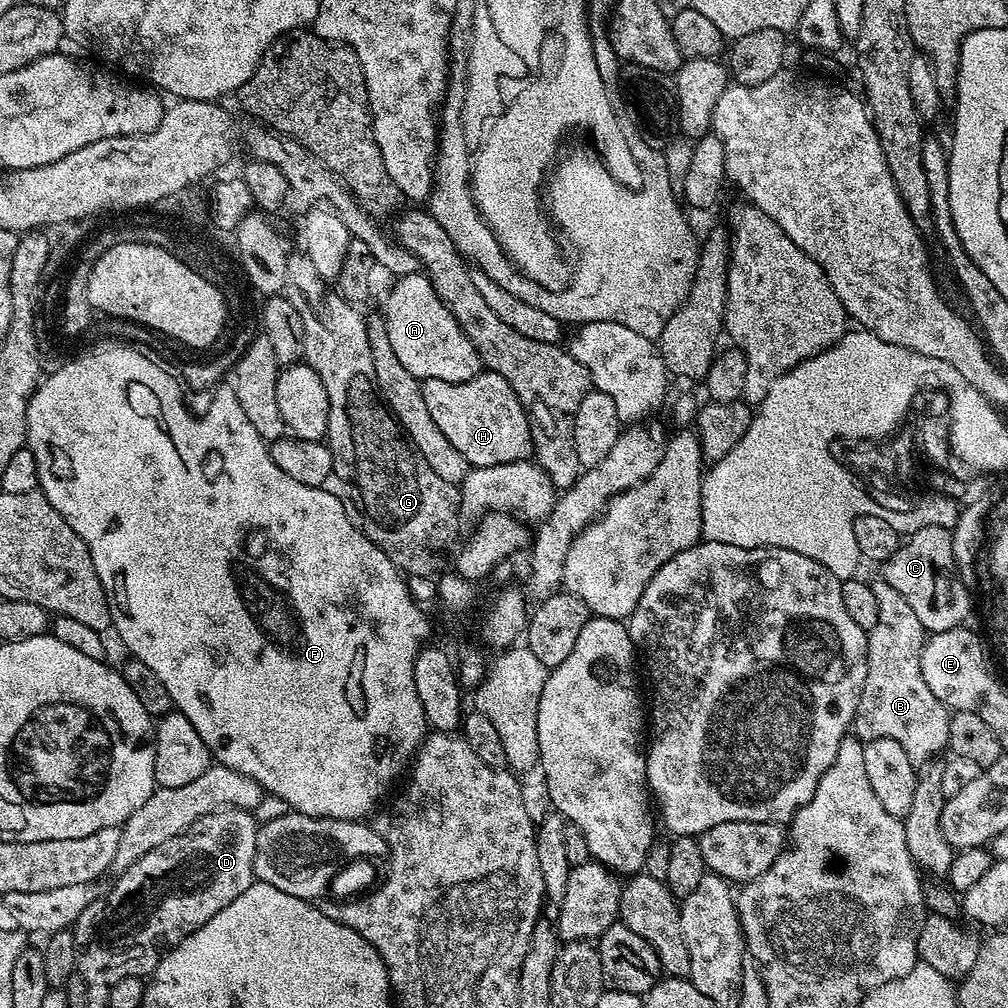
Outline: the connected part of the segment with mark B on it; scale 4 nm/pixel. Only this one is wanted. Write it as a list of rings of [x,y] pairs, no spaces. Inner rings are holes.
[[[881,578],[871,581],[874,598],[878,601],[878,623],[874,630],[868,633],[868,665],[866,666],[866,682],[862,686],[860,701],[856,707],[856,720],[864,723],[868,740],[878,738],[894,738],[910,754],[910,762],[923,766],[941,751],[945,751],[948,743],[948,718],[949,708],[938,698],[934,698],[930,686],[926,686],[926,678],[922,678],[920,655],[924,649],[926,633],[922,623],[918,622],[917,615],[910,610],[910,605],[898,594],[894,587],[888,585]]]

